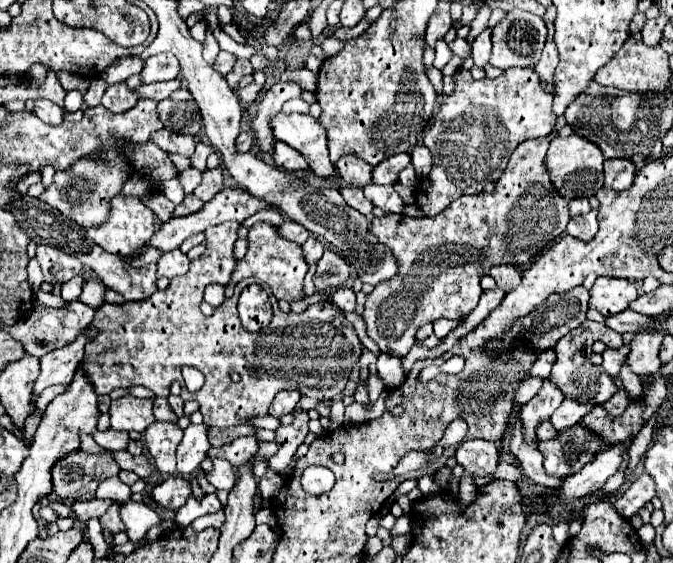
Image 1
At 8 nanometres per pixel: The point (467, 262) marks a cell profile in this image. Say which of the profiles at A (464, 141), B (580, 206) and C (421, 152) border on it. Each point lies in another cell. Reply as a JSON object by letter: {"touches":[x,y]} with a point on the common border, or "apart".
{"A":{"touches":[515,149]},"B":{"touches":[568,208]},"C":"apart"}

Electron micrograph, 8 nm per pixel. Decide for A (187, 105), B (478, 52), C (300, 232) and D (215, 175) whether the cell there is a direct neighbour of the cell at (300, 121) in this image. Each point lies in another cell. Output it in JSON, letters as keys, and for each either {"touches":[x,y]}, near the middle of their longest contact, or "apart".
{"A":"apart","B":"apart","C":"apart","D":"apart"}

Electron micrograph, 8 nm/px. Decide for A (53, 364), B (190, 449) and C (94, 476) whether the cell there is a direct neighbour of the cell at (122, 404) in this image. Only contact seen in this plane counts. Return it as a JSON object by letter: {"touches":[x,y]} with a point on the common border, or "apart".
{"A":"apart","B":"apart","C":"apart"}

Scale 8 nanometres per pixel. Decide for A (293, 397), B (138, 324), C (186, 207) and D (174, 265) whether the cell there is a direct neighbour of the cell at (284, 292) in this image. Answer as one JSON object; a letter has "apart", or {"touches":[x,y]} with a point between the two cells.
{"A":"apart","B":{"touches":[231,272]},"C":"apart","D":"apart"}

